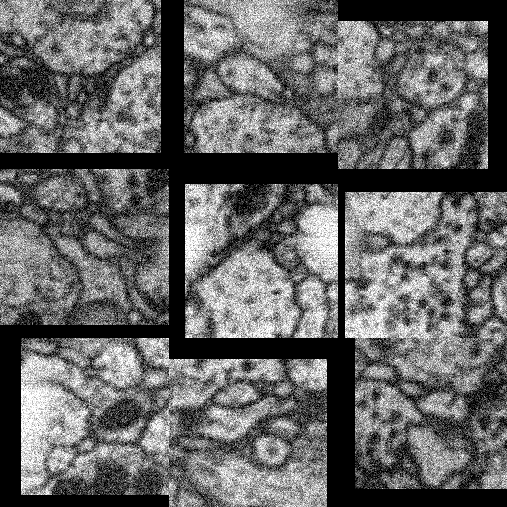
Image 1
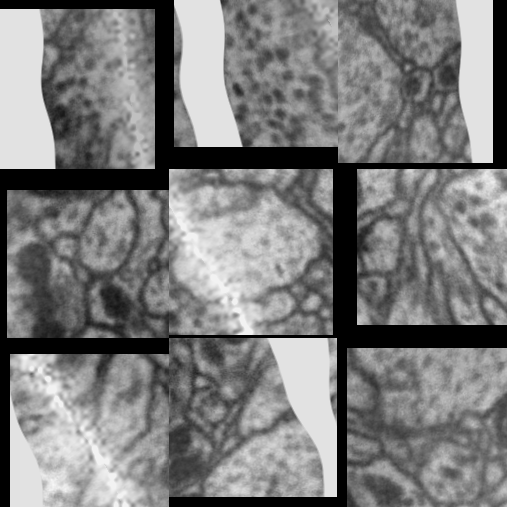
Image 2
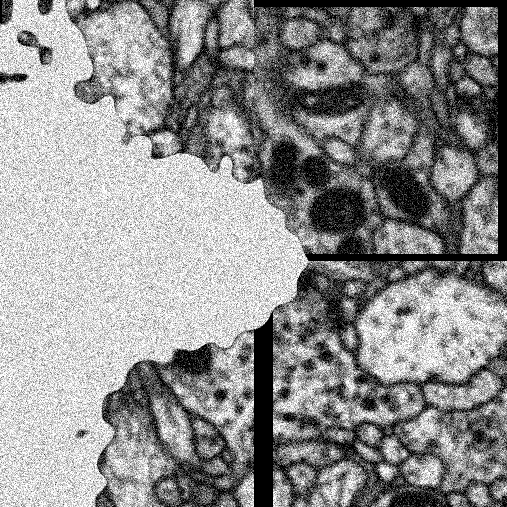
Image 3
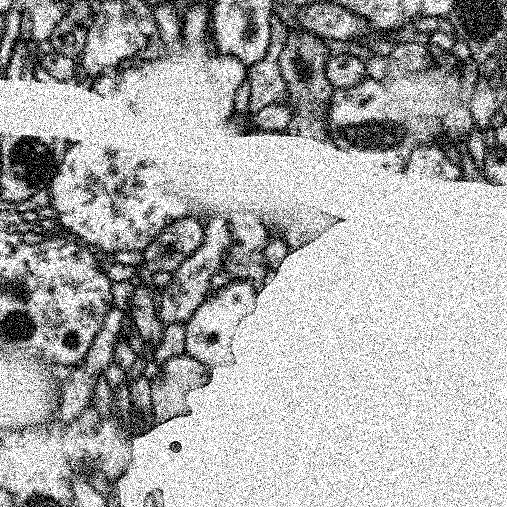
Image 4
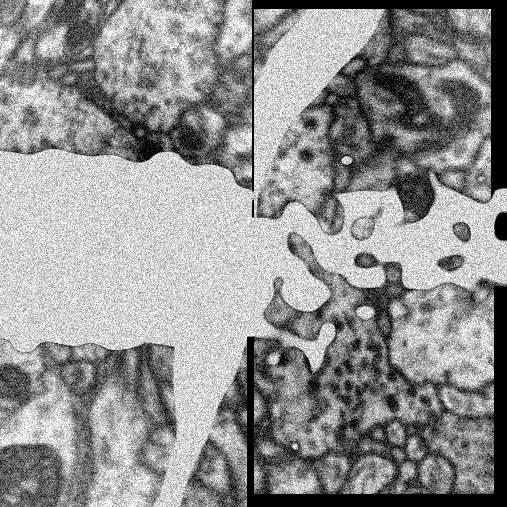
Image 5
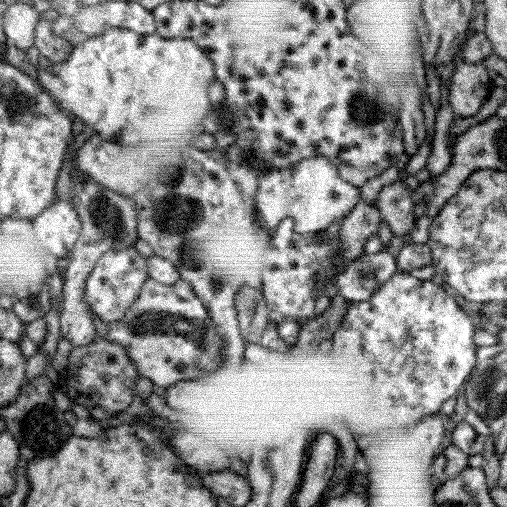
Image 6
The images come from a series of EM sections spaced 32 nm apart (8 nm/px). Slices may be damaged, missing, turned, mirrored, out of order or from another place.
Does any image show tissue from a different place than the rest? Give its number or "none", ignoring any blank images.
none

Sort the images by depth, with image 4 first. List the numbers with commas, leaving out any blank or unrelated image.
4, 3, 6, 1, 2, 5

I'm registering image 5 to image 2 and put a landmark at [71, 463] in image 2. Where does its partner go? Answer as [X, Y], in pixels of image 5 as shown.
[206, 5]

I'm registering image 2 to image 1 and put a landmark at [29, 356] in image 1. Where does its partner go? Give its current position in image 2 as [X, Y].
[158, 202]

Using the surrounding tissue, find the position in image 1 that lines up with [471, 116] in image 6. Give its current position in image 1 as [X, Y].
[134, 283]

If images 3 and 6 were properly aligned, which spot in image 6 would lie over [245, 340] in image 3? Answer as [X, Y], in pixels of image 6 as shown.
[307, 113]

